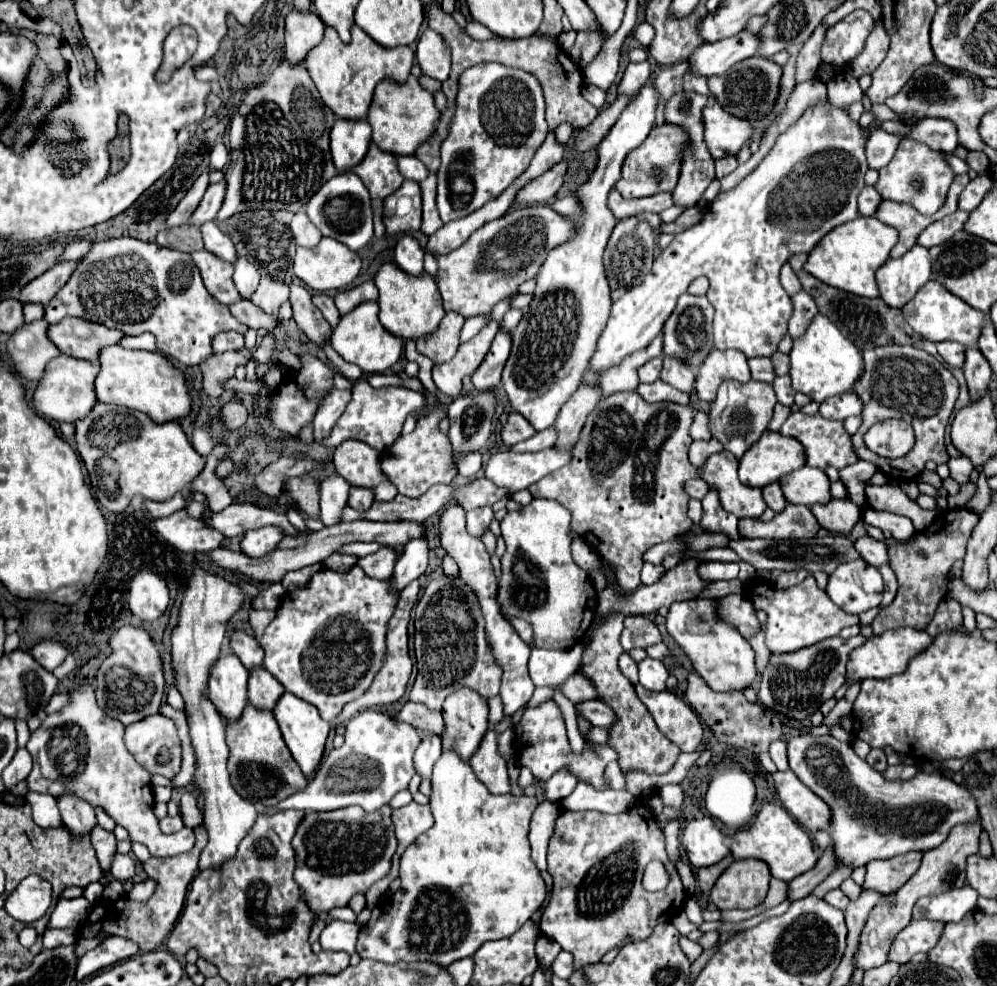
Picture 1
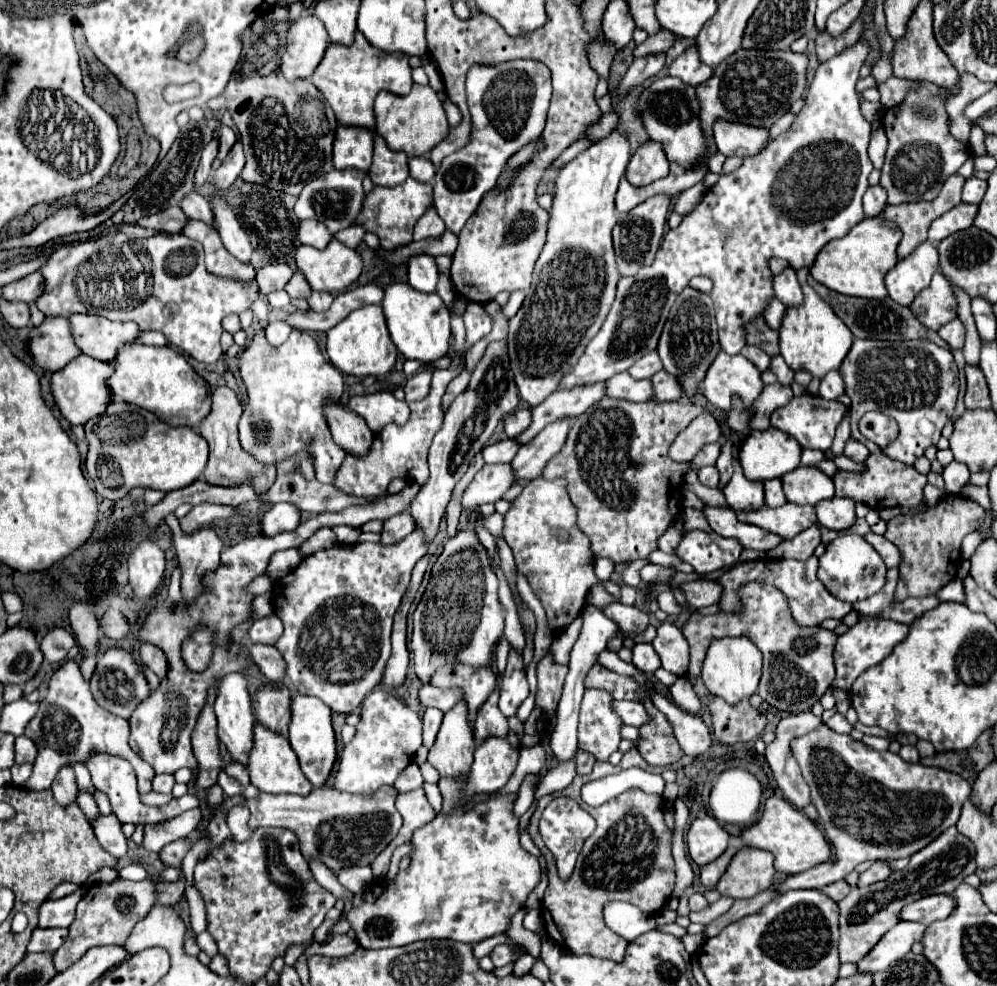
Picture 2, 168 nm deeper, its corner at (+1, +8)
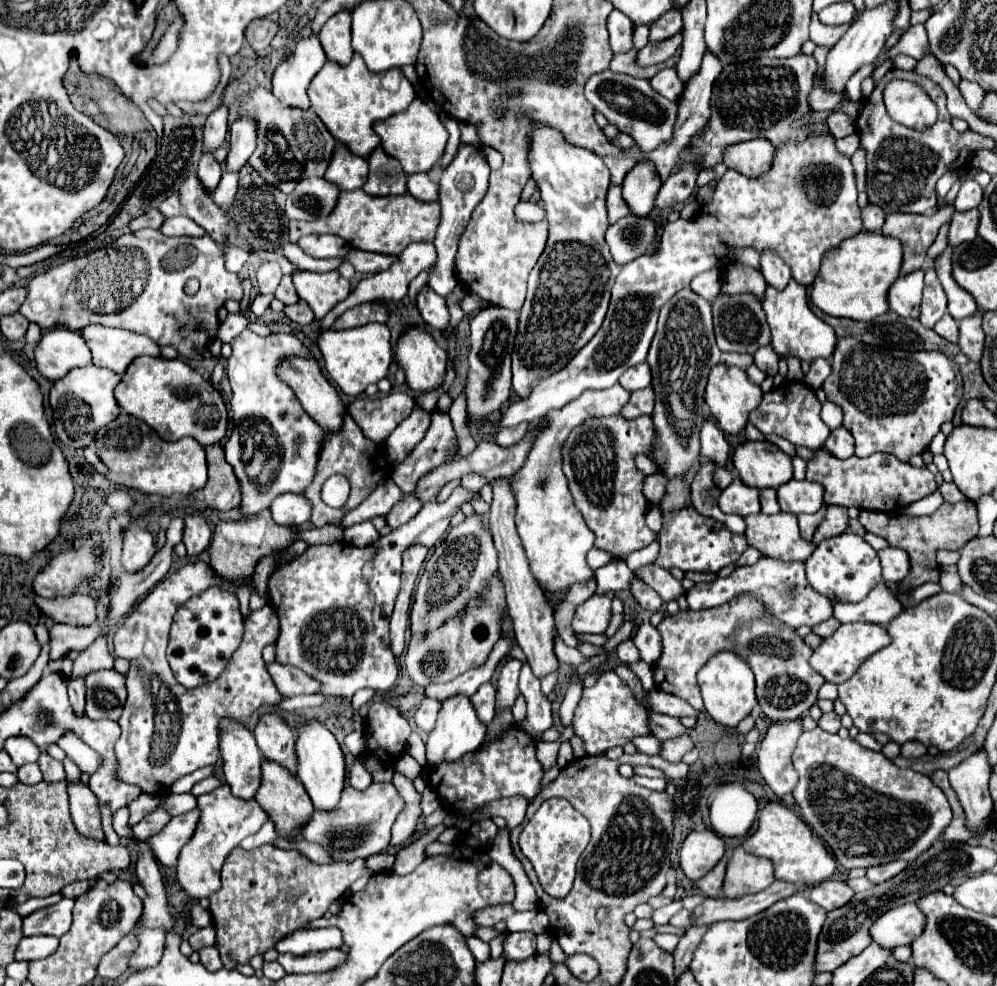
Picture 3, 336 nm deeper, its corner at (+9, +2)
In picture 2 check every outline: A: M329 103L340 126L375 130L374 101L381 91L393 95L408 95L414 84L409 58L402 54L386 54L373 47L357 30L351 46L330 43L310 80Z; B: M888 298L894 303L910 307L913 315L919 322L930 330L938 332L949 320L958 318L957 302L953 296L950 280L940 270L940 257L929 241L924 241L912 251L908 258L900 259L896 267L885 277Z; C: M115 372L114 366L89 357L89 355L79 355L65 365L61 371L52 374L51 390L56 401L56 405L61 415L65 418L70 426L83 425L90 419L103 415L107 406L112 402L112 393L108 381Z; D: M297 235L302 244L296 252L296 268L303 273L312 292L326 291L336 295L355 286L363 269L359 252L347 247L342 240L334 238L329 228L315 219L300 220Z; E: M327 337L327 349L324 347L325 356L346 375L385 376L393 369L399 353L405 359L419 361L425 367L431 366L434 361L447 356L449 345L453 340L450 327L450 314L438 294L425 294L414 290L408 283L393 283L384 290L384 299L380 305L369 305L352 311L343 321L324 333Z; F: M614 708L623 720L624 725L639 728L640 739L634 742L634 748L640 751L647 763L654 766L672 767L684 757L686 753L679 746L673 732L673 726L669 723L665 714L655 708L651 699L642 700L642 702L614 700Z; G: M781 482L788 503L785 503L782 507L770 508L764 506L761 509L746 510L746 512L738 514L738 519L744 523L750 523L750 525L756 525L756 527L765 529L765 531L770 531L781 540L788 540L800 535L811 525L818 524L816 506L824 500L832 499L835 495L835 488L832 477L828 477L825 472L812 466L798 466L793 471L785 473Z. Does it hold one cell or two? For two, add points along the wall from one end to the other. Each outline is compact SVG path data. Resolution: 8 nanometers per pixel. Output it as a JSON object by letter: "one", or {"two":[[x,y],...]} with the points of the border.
{"A":"one","B":{"two":[[939,270],[932,275],[928,285],[912,301],[910,306]]},"C":"one","D":{"two":[[334,238],[322,249],[309,244],[302,244]]},"E":{"two":[[380,304],[389,337],[398,353]]},"F":{"two":[[642,701],[651,717],[648,722],[639,728]]},"G":{"two":[[788,502],[802,504],[815,506]]}}

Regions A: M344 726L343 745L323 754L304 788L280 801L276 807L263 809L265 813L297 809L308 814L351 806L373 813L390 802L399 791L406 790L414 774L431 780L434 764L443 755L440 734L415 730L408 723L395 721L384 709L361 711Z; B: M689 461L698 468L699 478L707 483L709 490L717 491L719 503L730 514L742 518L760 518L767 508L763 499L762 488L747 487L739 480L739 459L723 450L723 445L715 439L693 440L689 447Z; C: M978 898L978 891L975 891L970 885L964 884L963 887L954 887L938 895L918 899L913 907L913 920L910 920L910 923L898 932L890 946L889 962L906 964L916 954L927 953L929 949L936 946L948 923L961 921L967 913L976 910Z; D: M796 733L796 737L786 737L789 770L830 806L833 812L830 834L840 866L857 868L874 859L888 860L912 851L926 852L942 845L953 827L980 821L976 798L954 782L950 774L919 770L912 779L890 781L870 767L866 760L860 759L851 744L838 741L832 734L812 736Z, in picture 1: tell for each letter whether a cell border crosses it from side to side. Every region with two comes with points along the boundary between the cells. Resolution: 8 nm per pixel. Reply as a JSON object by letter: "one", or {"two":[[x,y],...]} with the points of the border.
{"A":{"two":[[424,734],[412,757],[415,773]]},"B":{"two":[[723,450],[714,452],[698,469]]},"C":{"two":[[913,920],[929,918],[941,920],[946,924]]},"D":"one"}

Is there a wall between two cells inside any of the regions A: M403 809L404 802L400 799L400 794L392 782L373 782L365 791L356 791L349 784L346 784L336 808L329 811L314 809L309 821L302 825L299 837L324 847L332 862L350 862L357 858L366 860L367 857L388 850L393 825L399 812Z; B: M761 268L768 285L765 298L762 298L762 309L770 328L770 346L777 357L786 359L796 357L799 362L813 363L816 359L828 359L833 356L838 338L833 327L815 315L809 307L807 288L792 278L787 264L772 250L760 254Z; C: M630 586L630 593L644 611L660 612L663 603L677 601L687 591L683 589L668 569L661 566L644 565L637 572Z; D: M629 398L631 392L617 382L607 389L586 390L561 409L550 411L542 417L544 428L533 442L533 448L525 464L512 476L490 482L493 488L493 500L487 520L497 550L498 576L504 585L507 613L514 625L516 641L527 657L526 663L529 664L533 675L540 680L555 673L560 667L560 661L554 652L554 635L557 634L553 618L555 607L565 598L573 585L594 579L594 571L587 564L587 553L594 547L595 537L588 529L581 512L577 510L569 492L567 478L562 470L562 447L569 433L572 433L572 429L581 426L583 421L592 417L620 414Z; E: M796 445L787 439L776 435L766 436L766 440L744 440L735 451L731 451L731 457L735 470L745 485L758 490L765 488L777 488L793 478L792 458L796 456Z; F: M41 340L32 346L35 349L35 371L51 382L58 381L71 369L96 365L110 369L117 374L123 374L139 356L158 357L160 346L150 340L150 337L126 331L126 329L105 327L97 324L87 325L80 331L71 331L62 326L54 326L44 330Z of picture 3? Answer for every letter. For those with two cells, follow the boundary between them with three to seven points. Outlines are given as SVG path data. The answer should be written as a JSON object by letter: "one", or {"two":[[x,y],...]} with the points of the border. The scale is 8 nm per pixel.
{"A":"one","B":{"two":[[792,278],[781,289],[768,287]]},"C":{"two":[[636,578],[641,579],[651,587],[663,602]]},"D":{"two":[[510,477],[510,488],[516,504],[516,533],[534,579],[547,601],[554,607]]},"E":{"two":[[766,440],[776,444],[792,457]]},"F":{"two":[[79,331],[82,339],[88,346],[92,363]]}}

